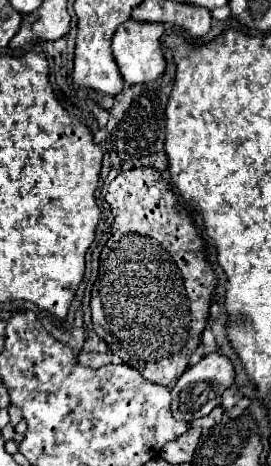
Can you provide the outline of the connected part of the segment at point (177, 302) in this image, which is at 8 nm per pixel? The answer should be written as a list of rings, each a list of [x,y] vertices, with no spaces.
[[[140,167],[120,173],[108,185],[106,201],[114,213],[114,225],[110,239],[100,253],[100,271],[98,281],[92,287],[90,309],[94,331],[108,343],[114,355],[140,369],[152,383],[170,385],[170,381],[178,379],[186,371],[188,357],[200,343],[200,331],[208,321],[216,277],[206,261],[204,241],[192,219],[178,203],[178,197],[166,193],[160,183],[162,179],[156,169]]]

